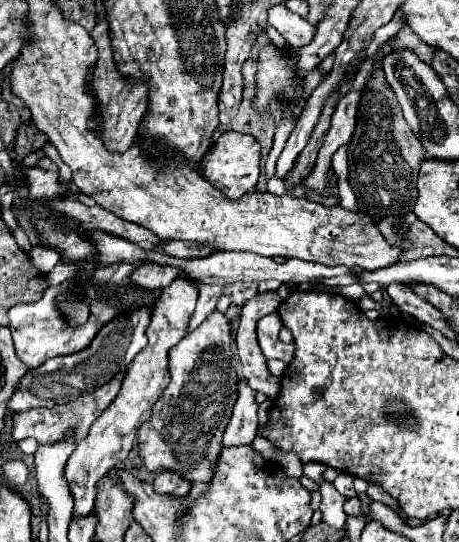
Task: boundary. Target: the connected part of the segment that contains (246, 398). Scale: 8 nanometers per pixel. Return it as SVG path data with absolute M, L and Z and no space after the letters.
M245 382L239 384L239 398L235 402L233 416L223 434L223 448L243 446L253 442L257 432L257 402L253 394L255 392Z

